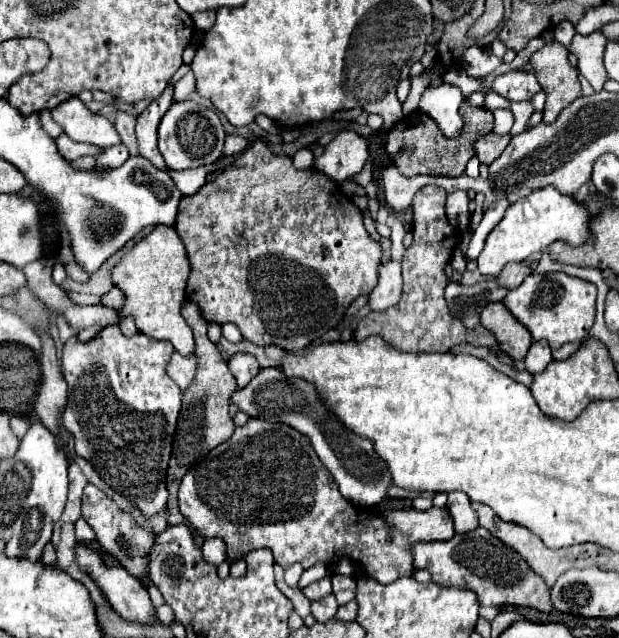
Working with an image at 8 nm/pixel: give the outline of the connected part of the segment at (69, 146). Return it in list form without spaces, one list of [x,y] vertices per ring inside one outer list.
[[[66,134],[56,140],[56,146],[58,146],[58,152],[64,156],[64,160],[76,160],[82,154],[98,156],[100,152],[104,152],[104,149],[92,146],[92,144],[78,144],[78,142],[70,140]]]

